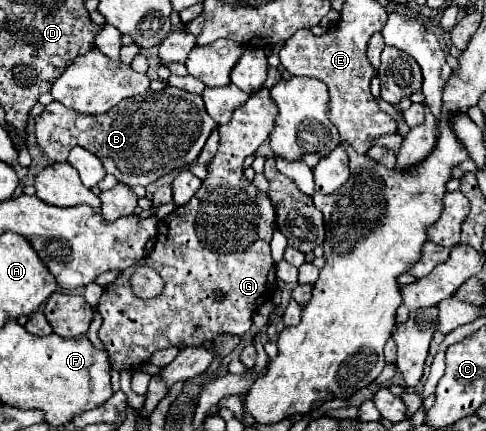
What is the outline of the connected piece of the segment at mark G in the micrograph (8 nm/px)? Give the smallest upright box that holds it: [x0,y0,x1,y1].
[97,89,277,395]

